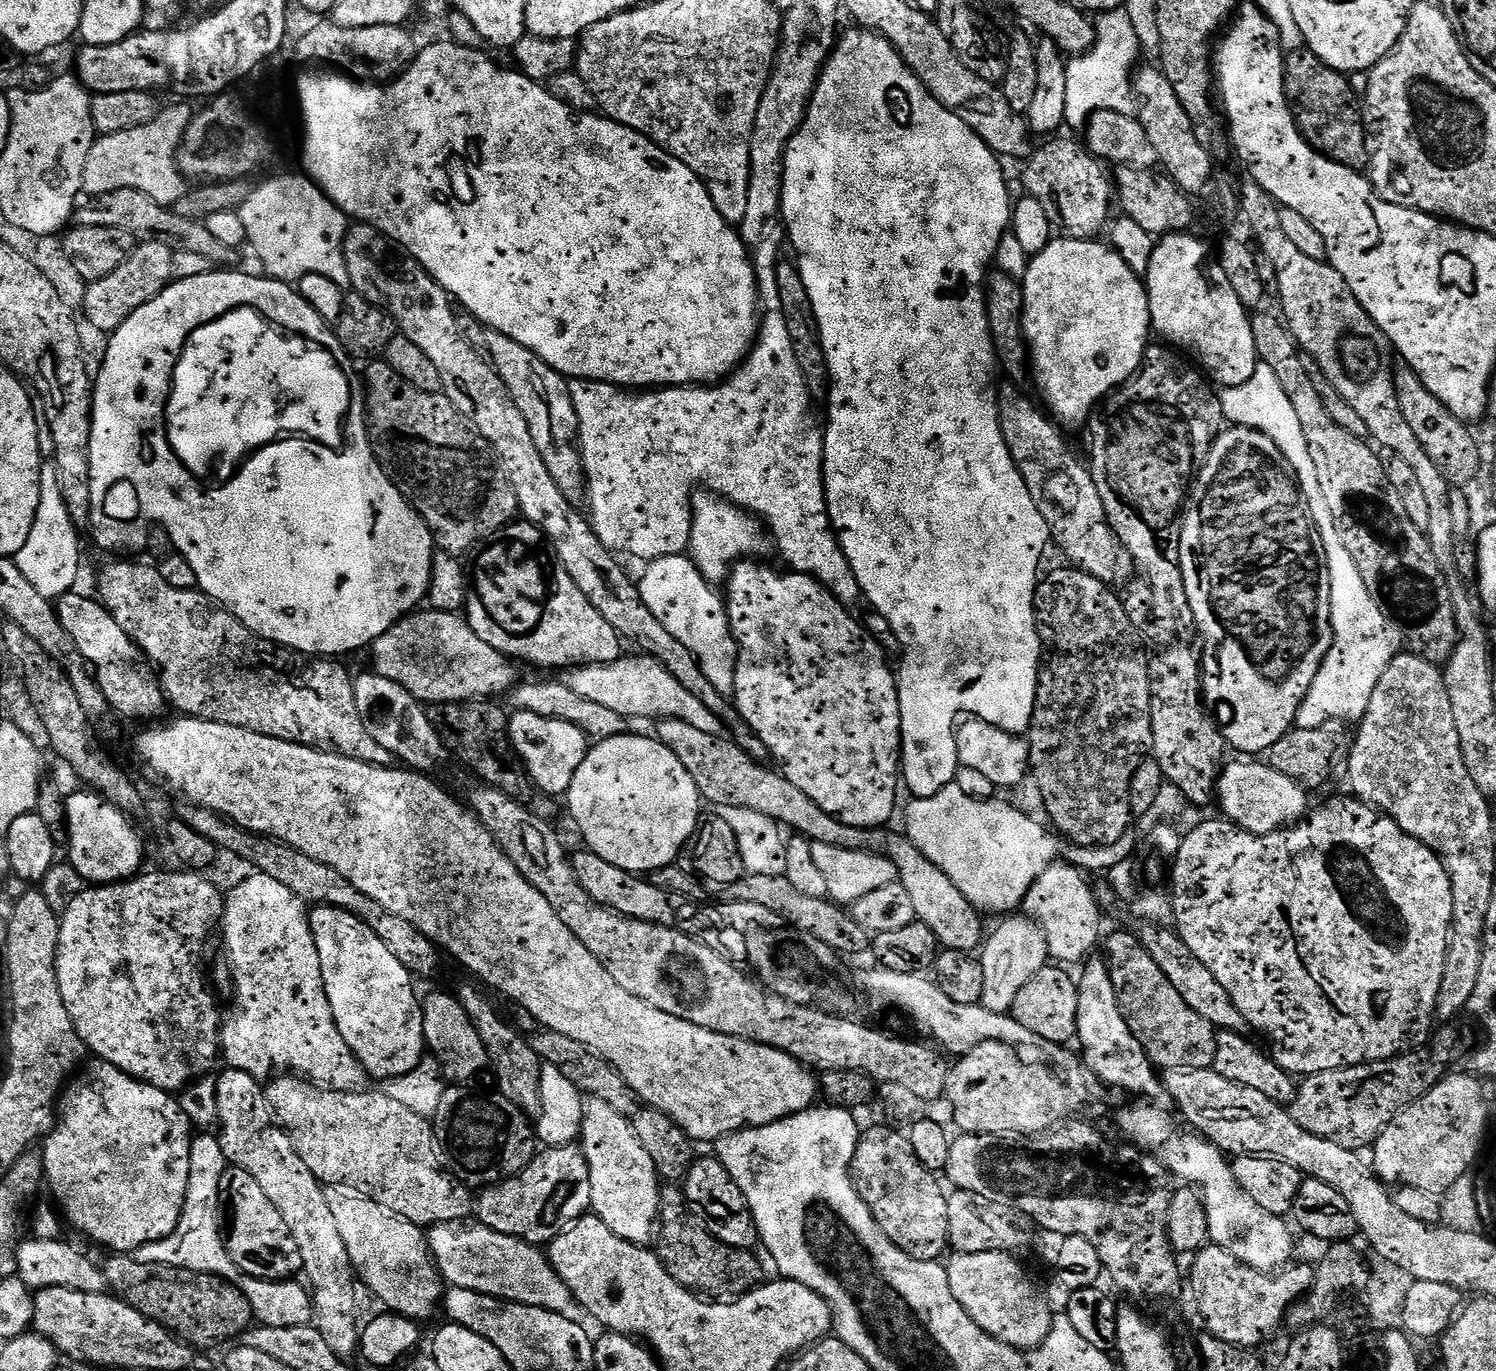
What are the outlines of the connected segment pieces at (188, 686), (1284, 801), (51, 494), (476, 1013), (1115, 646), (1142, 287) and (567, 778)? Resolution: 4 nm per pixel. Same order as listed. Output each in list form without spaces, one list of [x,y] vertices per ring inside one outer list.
[[[120,560],[117,564],[108,564],[100,572],[100,577],[96,580],[98,599],[104,608],[112,615],[114,622],[126,630],[126,634],[144,653],[144,659],[152,665],[160,682],[160,688],[164,691],[165,701],[177,708],[177,713],[194,720],[209,720],[218,722],[226,726],[238,726],[246,730],[254,730],[258,734],[266,734],[270,738],[285,740],[291,744],[301,744],[307,748],[317,748],[319,752],[333,752],[346,758],[361,760],[367,764],[379,764],[388,766],[393,763],[394,757],[390,750],[382,750],[374,738],[370,738],[370,730],[366,730],[364,725],[365,717],[358,714],[358,708],[354,702],[354,690],[352,689],[353,677],[348,676],[348,672],[343,668],[343,663],[332,658],[317,658],[315,656],[305,656],[299,652],[293,652],[291,648],[281,648],[278,644],[272,644],[268,640],[263,640],[261,636],[256,636],[245,626],[241,620],[233,616],[225,608],[220,607],[216,601],[211,600],[204,592],[191,588],[190,590],[174,590],[162,578],[159,567],[148,564],[135,564],[132,560]]]
[[[1236,760],[1233,764],[1225,763],[1214,787],[1214,796],[1220,800],[1220,808],[1225,817],[1237,828],[1250,834],[1265,836],[1277,829],[1290,826],[1309,811],[1309,793],[1304,785],[1278,774],[1267,762],[1243,764]]]
[[[44,466],[40,469],[40,501],[30,530],[26,546],[18,550],[16,564],[22,574],[33,583],[38,594],[51,600],[58,600],[75,586],[80,570],[80,542],[76,538],[77,529],[65,508],[55,467]]]
[[[475,983],[464,984],[458,993],[458,999],[464,1012],[468,1015],[468,1021],[474,1026],[474,1030],[478,1034],[478,1038],[482,1042],[482,1046],[486,1050],[490,1061],[490,1072],[496,1075],[496,1084],[499,1095],[505,1096],[510,1102],[514,1102],[514,1106],[518,1106],[526,1114],[532,1114],[540,1107],[540,1070],[542,1062],[538,1058],[538,1054],[534,1054],[531,1043],[527,1039],[523,1040],[506,1021],[500,1017],[500,1012],[475,988]]]
[[[1065,566],[1056,568],[1053,572],[1045,571],[1036,581],[1036,593],[1032,609],[1036,615],[1036,633],[1040,639],[1042,659],[1040,662],[1040,673],[1036,683],[1036,697],[1032,710],[1032,721],[1026,733],[1028,741],[1028,766],[1030,769],[1030,780],[1036,783],[1040,791],[1040,800],[1044,803],[1044,812],[1052,819],[1051,827],[1061,837],[1069,836],[1067,839],[1073,844],[1079,844],[1082,848],[1093,848],[1096,844],[1112,844],[1118,837],[1129,831],[1128,816],[1128,793],[1132,775],[1136,765],[1149,751],[1152,735],[1150,734],[1150,678],[1148,677],[1148,650],[1146,641],[1139,627],[1132,625],[1124,604],[1111,592],[1109,585],[1083,572],[1080,568]]]
[[[1096,238],[1053,239],[1038,255],[1029,259],[1028,269],[1022,278],[1022,329],[1024,343],[1030,353],[1030,368],[1036,371],[1036,388],[1044,399],[1043,407],[1061,425],[1083,425],[1097,405],[1125,384],[1140,368],[1144,349],[1150,343],[1152,319],[1145,281],[1134,270],[1130,270],[1130,266],[1126,266],[1115,248],[1100,242]]]
[[[513,711],[508,717],[508,743],[512,745],[512,751],[520,759],[533,785],[539,788],[545,796],[560,798],[567,793],[570,782],[582,764],[590,747],[590,738],[578,726],[571,722],[562,722],[558,718],[542,718],[542,714],[530,714],[529,712]]]

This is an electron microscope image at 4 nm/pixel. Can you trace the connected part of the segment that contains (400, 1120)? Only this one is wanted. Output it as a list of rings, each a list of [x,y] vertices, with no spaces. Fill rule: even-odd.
[[[280,1074],[267,1081],[264,1101],[270,1106],[275,1123],[284,1129],[298,1158],[310,1166],[321,1185],[341,1184],[344,1188],[352,1188],[382,1206],[390,1206],[394,1214],[402,1214],[402,1218],[410,1218],[410,1222],[421,1226],[451,1224],[460,1218],[456,1216],[471,1217],[474,1212],[473,1193],[468,1193],[471,1192],[469,1185],[459,1179],[455,1171],[444,1172],[440,1156],[436,1153],[436,1136],[428,1125],[431,1123],[414,1114],[410,1106],[394,1102],[387,1091],[368,1091],[336,1092],[295,1074]]]

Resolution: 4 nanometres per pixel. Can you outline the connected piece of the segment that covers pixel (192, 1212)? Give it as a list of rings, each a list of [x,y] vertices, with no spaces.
[[[200,1134],[190,1146],[190,1182],[186,1190],[186,1202],[176,1229],[158,1242],[150,1242],[134,1253],[143,1264],[165,1264],[175,1268],[189,1268],[192,1272],[201,1270],[214,1272],[229,1280],[246,1298],[252,1307],[252,1315],[266,1326],[311,1325],[312,1298],[309,1289],[295,1279],[259,1280],[242,1272],[228,1256],[225,1237],[222,1235],[222,1205],[220,1183],[224,1169],[229,1167],[219,1139],[212,1134]]]

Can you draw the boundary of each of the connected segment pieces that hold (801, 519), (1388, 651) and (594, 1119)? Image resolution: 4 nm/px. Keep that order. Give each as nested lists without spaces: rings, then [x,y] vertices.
[[[775,223],[767,224],[764,228],[764,235],[760,237],[754,248],[754,267],[756,270],[756,290],[759,303],[763,312],[758,320],[758,331],[756,339],[744,357],[742,363],[723,382],[713,383],[711,386],[664,386],[659,390],[625,390],[614,384],[603,384],[597,380],[572,380],[569,383],[570,398],[574,402],[576,411],[576,431],[578,433],[578,447],[580,450],[580,461],[584,464],[584,482],[586,485],[586,519],[591,524],[594,534],[613,554],[625,552],[628,556],[637,556],[643,562],[651,562],[658,558],[667,556],[678,556],[688,552],[690,536],[690,497],[694,489],[699,486],[701,489],[714,492],[717,496],[723,496],[725,500],[743,508],[745,512],[752,513],[759,518],[765,529],[770,533],[771,543],[774,548],[780,551],[780,556],[785,560],[787,567],[793,572],[801,572],[814,579],[834,598],[838,603],[845,606],[852,606],[857,599],[861,599],[862,593],[858,582],[854,578],[854,570],[850,570],[850,562],[846,562],[840,543],[836,540],[836,531],[828,517],[828,503],[824,497],[824,478],[822,467],[824,464],[824,441],[821,429],[816,428],[812,421],[812,412],[808,409],[810,393],[806,386],[806,378],[803,370],[798,366],[798,358],[794,358],[794,346],[790,346],[790,334],[786,331],[786,320],[778,302],[778,280],[776,278],[776,265],[781,259],[780,247],[785,247],[786,232],[783,227],[776,228]]]
[[[1257,363],[1250,379],[1240,386],[1223,389],[1219,398],[1224,411],[1223,419],[1229,425],[1256,428],[1266,434],[1274,446],[1278,446],[1296,483],[1300,485],[1300,493],[1308,505],[1312,527],[1322,549],[1322,568],[1326,573],[1326,612],[1330,617],[1332,645],[1296,712],[1295,727],[1322,728],[1329,722],[1336,722],[1332,720],[1358,722],[1366,714],[1366,706],[1370,706],[1370,694],[1374,694],[1378,678],[1386,666],[1390,666],[1392,659],[1401,655],[1406,641],[1400,635],[1398,626],[1394,626],[1394,622],[1378,610],[1378,602],[1370,598],[1370,590],[1366,590],[1366,582],[1362,582],[1362,574],[1358,574],[1358,566],[1354,566],[1350,550],[1346,550],[1346,546],[1342,546],[1342,538],[1338,538],[1330,506],[1326,506],[1326,498],[1322,498],[1322,490],[1318,487],[1318,474],[1314,470],[1306,438],[1302,435],[1302,426],[1274,370]]]
[[[587,1097],[584,1103],[584,1120],[580,1123],[579,1147],[582,1149],[588,1169],[590,1170],[590,1190],[592,1191],[591,1211],[600,1217],[618,1238],[631,1244],[651,1245],[654,1240],[654,1221],[660,1214],[661,1177],[656,1171],[650,1154],[646,1154],[646,1146],[638,1142],[634,1134],[634,1126],[614,1106],[602,1102],[602,1098]]]

